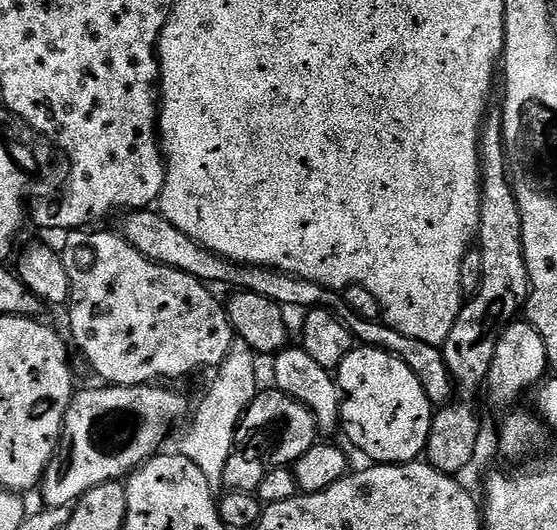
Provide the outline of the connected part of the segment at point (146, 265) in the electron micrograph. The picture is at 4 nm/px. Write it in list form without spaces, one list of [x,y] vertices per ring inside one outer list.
[[[80,229],[72,231],[66,236],[67,244],[61,247],[61,258],[65,265],[65,273],[69,273],[71,282],[71,298],[69,308],[71,307],[71,335],[75,338],[75,343],[79,346],[81,354],[87,358],[87,363],[100,375],[102,382],[107,385],[116,387],[141,387],[144,385],[154,384],[156,381],[163,379],[179,379],[182,375],[191,375],[198,367],[218,368],[219,364],[227,358],[231,352],[237,336],[235,330],[231,327],[231,318],[227,316],[226,306],[222,302],[215,300],[215,295],[210,286],[202,283],[197,277],[193,277],[184,271],[178,271],[172,267],[166,267],[160,263],[155,263],[149,257],[137,253],[133,245],[124,239],[122,234],[111,231],[95,231]]]

